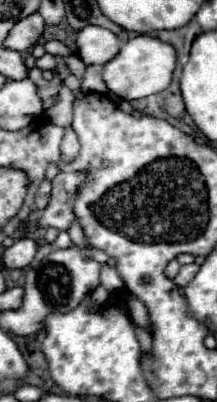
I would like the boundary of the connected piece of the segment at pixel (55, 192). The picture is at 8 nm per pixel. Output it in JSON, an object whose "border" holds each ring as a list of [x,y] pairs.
{"border":[[[76,170],[76,172],[58,172],[52,180],[52,198],[48,206],[42,210],[40,226],[54,226],[58,230],[68,230],[74,216],[74,202],[80,194],[80,188],[84,186],[88,178],[88,172]]]}

